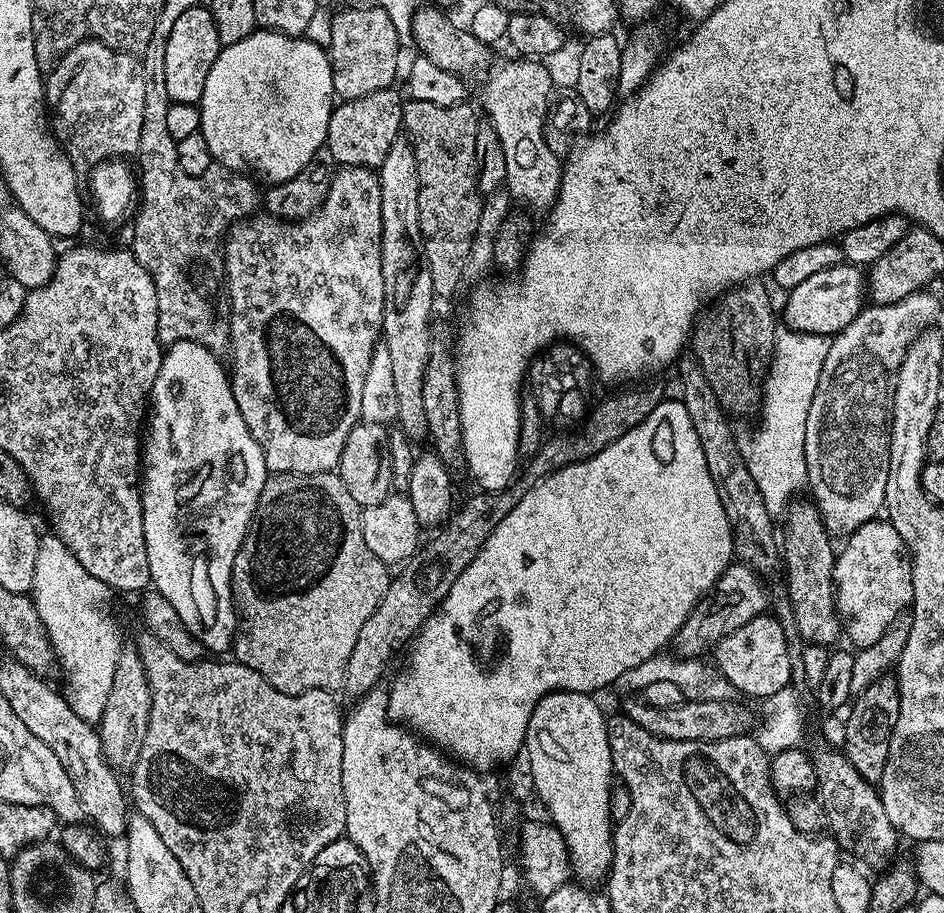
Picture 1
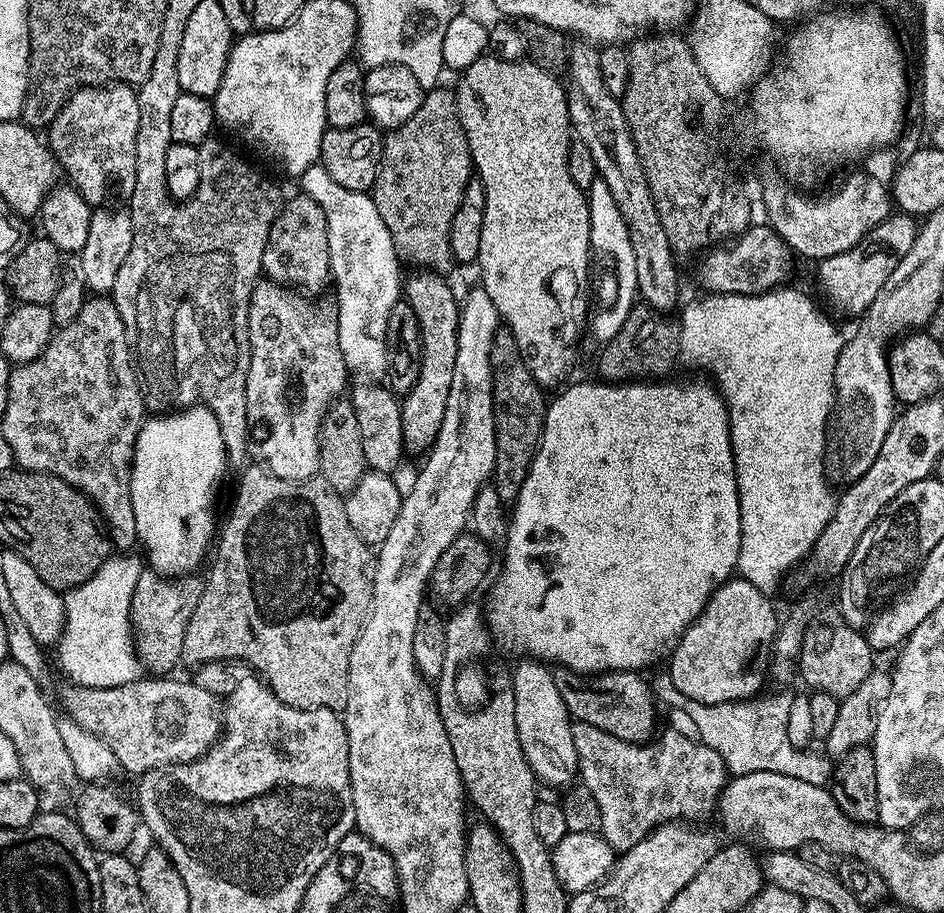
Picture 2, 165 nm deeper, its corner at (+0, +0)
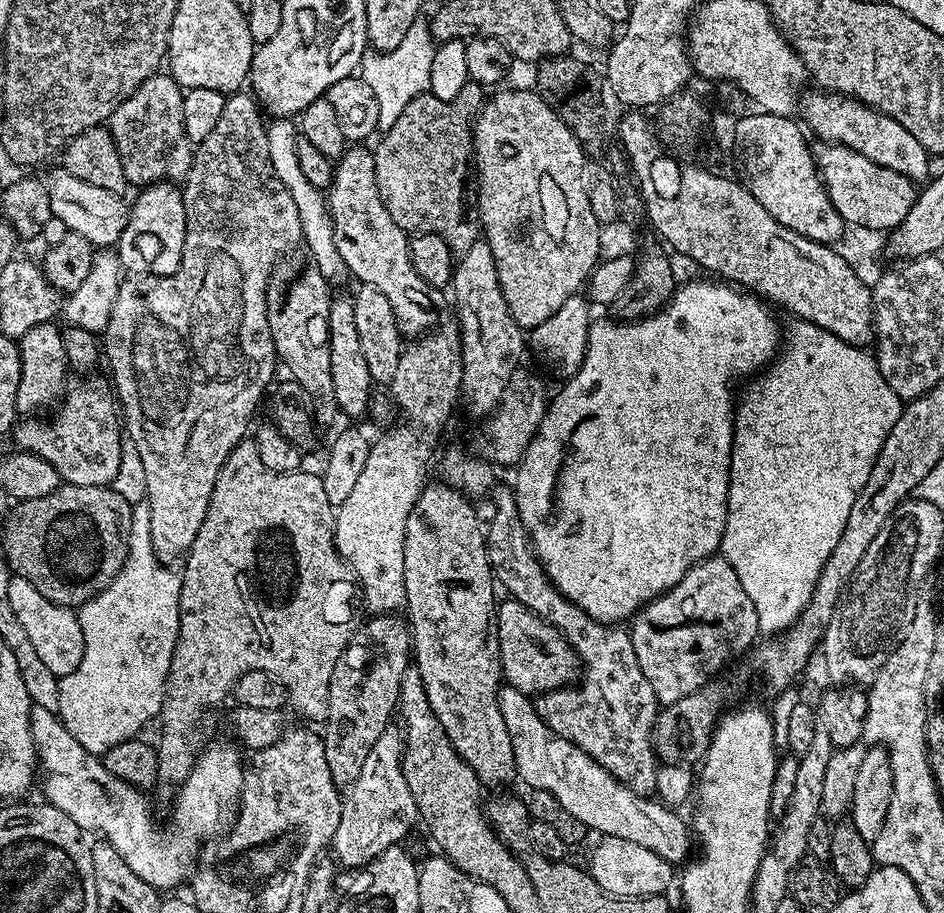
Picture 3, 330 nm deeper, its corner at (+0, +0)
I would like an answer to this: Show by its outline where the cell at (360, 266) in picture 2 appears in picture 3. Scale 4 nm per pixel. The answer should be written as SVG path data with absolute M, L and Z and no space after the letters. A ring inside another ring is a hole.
M276 118L267 125L270 159L274 164L274 171L282 180L290 192L294 203L298 206L299 217L301 218L301 234L303 243L308 243L312 251L314 266L322 273L329 285L336 286L344 279L349 279L350 273L346 262L342 262L342 254L338 254L336 239L332 233L332 216L328 212L328 202L325 193L321 189L310 186L306 182L306 174L302 174L302 166L298 162L296 153L296 141L298 139L298 124L292 118Z

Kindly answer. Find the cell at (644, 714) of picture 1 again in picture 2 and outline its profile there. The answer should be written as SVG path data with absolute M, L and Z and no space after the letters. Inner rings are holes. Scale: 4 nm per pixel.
M560 668L555 673L556 685L573 721L598 726L598 730L606 730L606 734L631 744L647 744L654 736L658 701L649 681L640 676L643 675L639 671L581 674L569 668Z

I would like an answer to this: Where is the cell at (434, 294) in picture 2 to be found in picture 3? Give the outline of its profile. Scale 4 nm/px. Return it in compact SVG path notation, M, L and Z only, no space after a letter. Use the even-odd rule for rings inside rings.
M368 146L349 147L344 155L339 157L332 173L332 187L326 192L328 212L332 216L332 233L336 239L338 254L342 254L342 262L346 262L349 273L353 277L357 276L361 285L377 288L382 290L382 294L386 294L394 310L394 318L398 322L401 337L419 338L425 336L440 323L442 319L440 307L444 304L445 293L441 289L430 286L414 270L408 250L409 233L399 228L394 218L390 218L376 185L373 149L364 147Z

